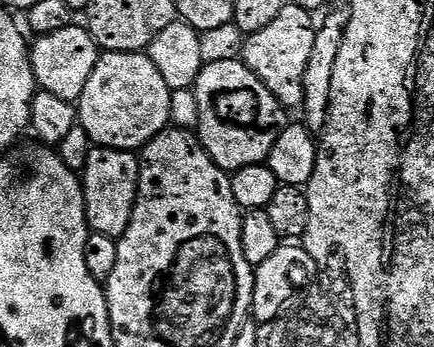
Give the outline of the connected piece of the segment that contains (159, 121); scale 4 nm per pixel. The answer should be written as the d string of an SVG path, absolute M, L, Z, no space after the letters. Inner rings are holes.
M102 52L95 63L95 71L91 71L91 79L87 79L87 87L83 87L83 95L79 102L79 123L87 131L94 146L102 149L140 151L145 148L147 142L155 139L155 135L170 128L172 98L173 93L167 87L167 83L163 83L163 75L159 75L155 63L151 63L148 52Z

